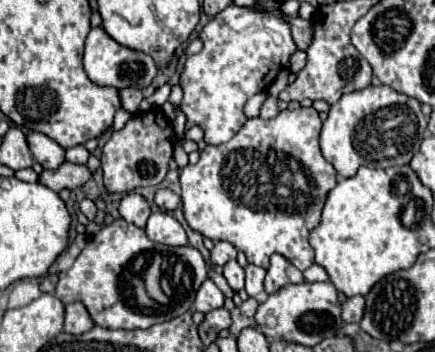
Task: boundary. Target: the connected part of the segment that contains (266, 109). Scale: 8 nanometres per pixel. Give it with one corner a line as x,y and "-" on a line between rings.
281,69
281,81
275,81
273,85
271,85
271,89
269,89
269,95
267,95
267,99
265,99
265,103
263,103
263,107
261,107
261,119
273,119
277,113
279,113
279,109
277,109
277,101
279,101
279,93
281,93
281,89
285,87
285,83
287,83
287,77
289,77
289,69

